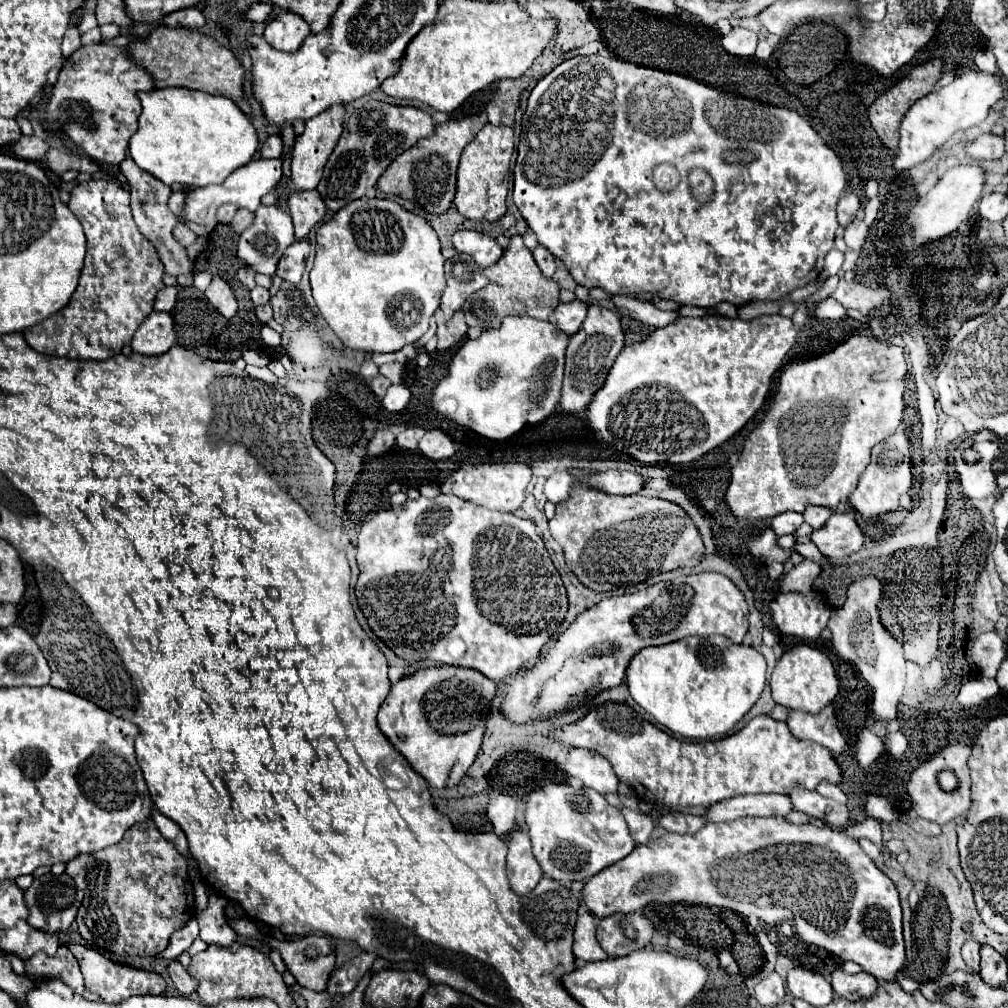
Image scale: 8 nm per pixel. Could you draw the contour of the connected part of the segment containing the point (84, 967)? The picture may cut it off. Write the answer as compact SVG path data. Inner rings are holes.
M69 944L69 950L79 960L79 966L81 966L81 972L83 972L83 978L85 978L85 988L99 994L103 1002L115 1004L115 1002L123 1002L125 998L131 998L131 996L137 996L137 994L163 994L163 990L165 990L165 980L157 974L119 966L119 964L107 960L103 954L89 950L85 946L79 946L79 944Z

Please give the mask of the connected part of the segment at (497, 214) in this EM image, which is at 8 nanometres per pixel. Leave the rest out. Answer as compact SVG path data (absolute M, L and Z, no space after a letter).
M485 124L481 132L465 146L457 170L457 192L455 192L455 208L467 220L487 220L497 222L505 214L505 198L507 198L507 174L509 160L513 152L513 128L509 126L493 126Z

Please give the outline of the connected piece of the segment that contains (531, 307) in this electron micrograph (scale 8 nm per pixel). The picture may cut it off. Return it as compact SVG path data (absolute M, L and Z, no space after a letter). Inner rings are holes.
M511 236L509 246L503 250L499 262L485 268L483 276L487 276L489 286L471 294L463 304L467 326L479 326L483 330L499 328L503 318L507 316L531 316L537 320L551 320L553 310L559 304L559 286L551 278L545 278L541 274L531 250L525 246L521 236Z

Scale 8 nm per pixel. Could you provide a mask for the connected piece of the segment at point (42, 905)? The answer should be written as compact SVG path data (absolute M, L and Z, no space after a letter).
M45 874L43 878L35 878L33 884L25 890L25 902L29 908L29 924L37 930L45 930L53 934L67 932L67 928L75 920L81 900L83 900L83 892L75 886L75 882L67 874L61 874L61 876Z

